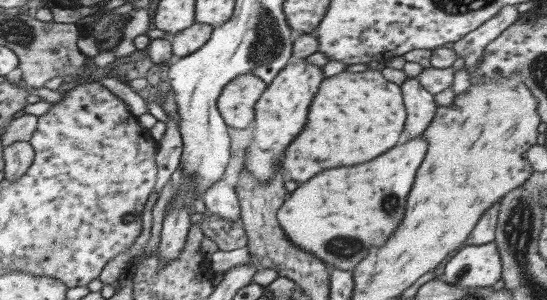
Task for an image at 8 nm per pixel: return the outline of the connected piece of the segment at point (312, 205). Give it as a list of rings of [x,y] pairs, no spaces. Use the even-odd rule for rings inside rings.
[[[416,136],[415,138],[407,140],[402,139],[399,146],[394,145],[393,148],[390,148],[387,152],[372,158],[369,162],[362,162],[359,166],[336,166],[335,168],[328,168],[327,170],[322,170],[319,174],[315,174],[315,176],[309,178],[307,182],[299,183],[294,191],[287,193],[286,199],[282,202],[282,205],[276,212],[276,219],[283,234],[287,237],[289,242],[292,242],[295,246],[302,247],[304,252],[310,252],[319,260],[322,260],[324,264],[329,266],[329,269],[338,268],[339,270],[352,271],[355,266],[357,266],[357,263],[368,253],[370,246],[381,246],[399,226],[405,210],[406,196],[411,188],[415,171],[421,164],[426,150],[427,145],[422,136]]]

